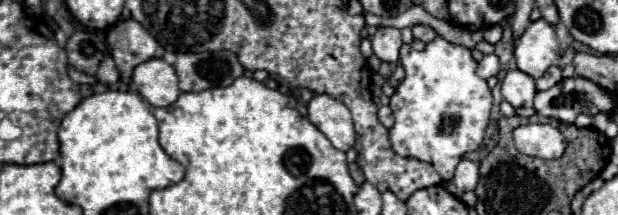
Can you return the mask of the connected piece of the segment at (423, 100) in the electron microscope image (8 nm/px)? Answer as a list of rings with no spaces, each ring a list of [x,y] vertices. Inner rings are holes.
[[[436,36],[430,44],[426,44],[422,52],[404,44],[400,50],[400,64],[406,70],[406,78],[400,82],[394,96],[390,98],[390,108],[394,112],[394,126],[390,128],[390,144],[394,152],[400,154],[402,158],[416,158],[428,162],[436,168],[442,180],[450,180],[462,156],[478,150],[484,140],[484,132],[490,120],[492,92],[486,80],[476,76],[476,60],[472,58],[470,50],[464,46],[454,46],[440,36]]]

